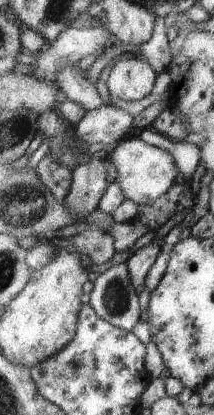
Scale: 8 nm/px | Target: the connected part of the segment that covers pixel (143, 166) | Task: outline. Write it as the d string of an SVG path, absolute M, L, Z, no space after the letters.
M127 136L112 150L108 158L117 170L115 182L122 186L127 199L134 200L140 206L151 204L169 192L180 173L174 156L168 150L146 143L140 136Z

